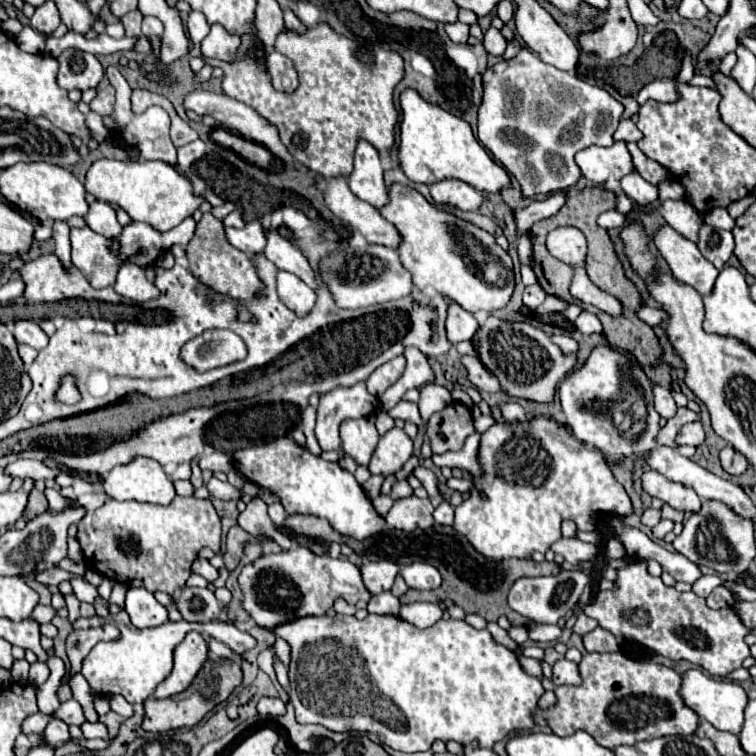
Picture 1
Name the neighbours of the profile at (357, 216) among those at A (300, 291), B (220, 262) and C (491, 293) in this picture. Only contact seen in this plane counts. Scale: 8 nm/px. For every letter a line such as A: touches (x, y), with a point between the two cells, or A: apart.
A: apart
B: apart
C: touches (394, 227)

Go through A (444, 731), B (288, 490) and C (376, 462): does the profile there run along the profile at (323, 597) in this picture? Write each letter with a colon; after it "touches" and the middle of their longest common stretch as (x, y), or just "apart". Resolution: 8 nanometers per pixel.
A: touches (299, 617)
B: apart
C: apart

